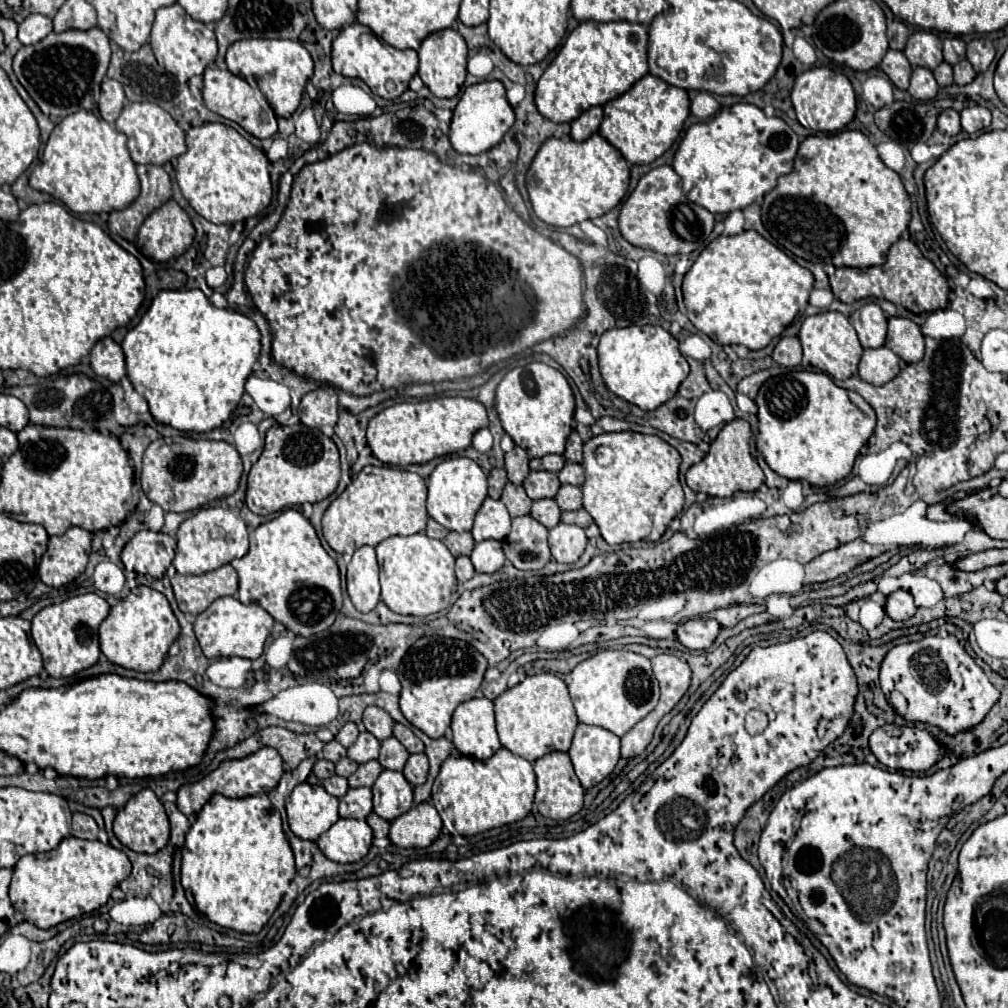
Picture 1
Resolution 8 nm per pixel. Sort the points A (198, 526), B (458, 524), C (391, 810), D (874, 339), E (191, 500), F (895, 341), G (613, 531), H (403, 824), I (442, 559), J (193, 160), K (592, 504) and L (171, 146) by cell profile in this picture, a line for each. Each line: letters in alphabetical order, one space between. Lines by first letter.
A
B
C
D
E
F
G K
H
I
J
L

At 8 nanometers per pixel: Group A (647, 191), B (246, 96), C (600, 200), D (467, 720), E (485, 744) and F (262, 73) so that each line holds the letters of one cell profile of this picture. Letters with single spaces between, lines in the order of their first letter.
A
B
C
D E
F

